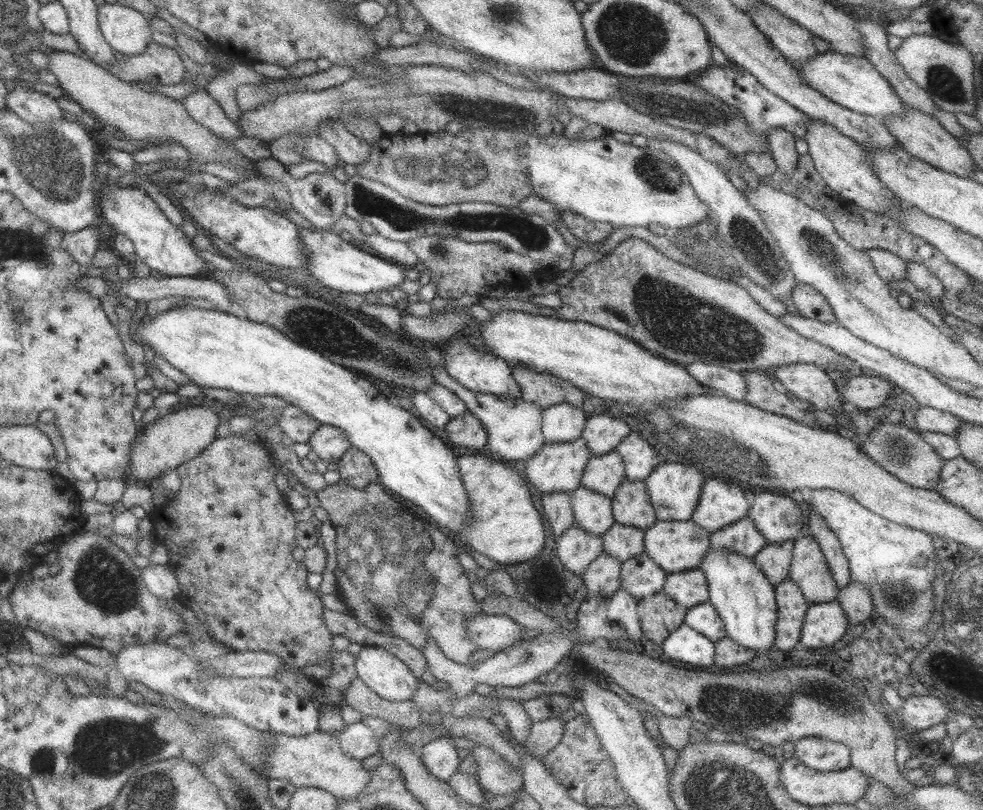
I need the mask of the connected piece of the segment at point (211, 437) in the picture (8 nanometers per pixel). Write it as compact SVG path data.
M204 406L188 407L174 414L163 412L155 422L140 430L134 438L129 453L128 478L134 481L159 478L168 470L178 469L184 462L196 458L210 443L217 440L219 421L220 416Z

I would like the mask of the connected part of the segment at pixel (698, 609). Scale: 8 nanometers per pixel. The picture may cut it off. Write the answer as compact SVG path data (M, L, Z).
M710 601L690 607L684 622L715 643L727 636L724 622Z

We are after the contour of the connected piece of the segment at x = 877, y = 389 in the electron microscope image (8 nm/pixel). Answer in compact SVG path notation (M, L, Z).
M850 376L846 380L848 383L844 387L844 392L841 396L845 405L853 406L855 410L861 412L869 411L878 406L884 405L888 398L892 397L898 389L895 388L894 384L888 381L888 378L880 376Z

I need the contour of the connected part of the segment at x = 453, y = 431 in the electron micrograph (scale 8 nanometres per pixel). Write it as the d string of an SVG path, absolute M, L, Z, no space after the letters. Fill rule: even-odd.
M470 412L454 418L445 427L448 433L448 440L458 446L468 446L468 448L483 448L488 444L488 434L480 420Z

